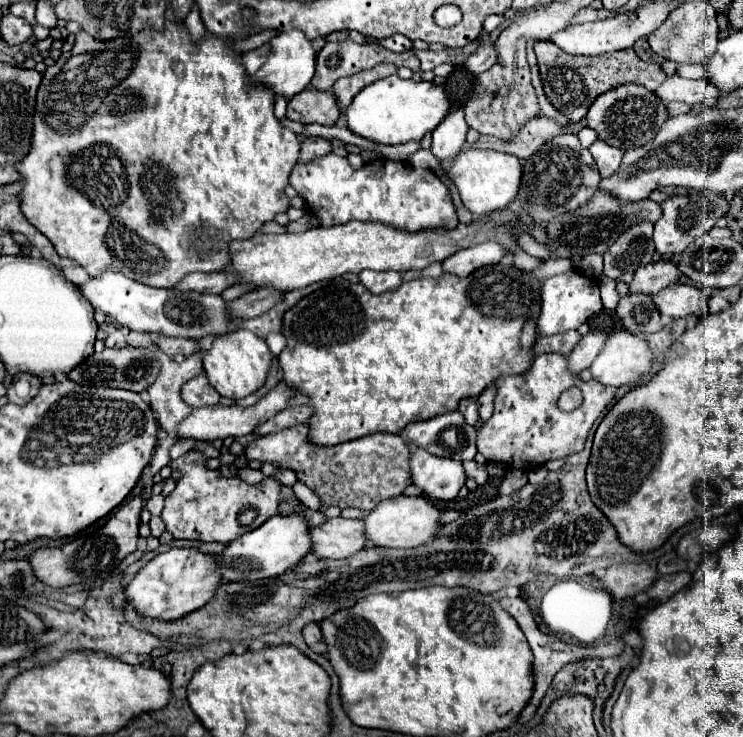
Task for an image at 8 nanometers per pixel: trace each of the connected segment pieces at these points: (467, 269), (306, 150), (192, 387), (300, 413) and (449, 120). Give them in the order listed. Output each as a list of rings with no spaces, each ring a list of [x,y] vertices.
[[[486,242],[478,244],[466,250],[456,252],[454,256],[446,258],[442,262],[442,272],[444,274],[454,274],[454,276],[468,276],[476,268],[488,266],[488,264],[498,264],[504,258],[504,250],[496,242]]]
[[[306,138],[302,142],[302,150],[300,150],[300,162],[304,160],[312,160],[312,158],[318,158],[318,156],[324,156],[332,150],[332,142],[326,140],[326,138]]]
[[[196,376],[194,380],[188,380],[182,386],[182,400],[186,400],[186,404],[190,404],[192,408],[202,408],[202,406],[212,406],[218,404],[220,394],[210,386],[208,378]]]
[[[292,406],[292,408],[286,408],[284,412],[278,412],[278,414],[272,416],[270,420],[266,420],[264,424],[260,424],[260,426],[256,428],[256,432],[262,434],[262,436],[274,434],[274,432],[292,428],[292,426],[296,426],[296,424],[308,422],[312,414],[314,414],[314,408],[312,408],[312,406]]]
[[[458,108],[450,112],[442,120],[442,124],[432,132],[430,152],[440,160],[454,158],[466,146],[466,130],[468,130],[468,124],[464,120],[464,110]]]

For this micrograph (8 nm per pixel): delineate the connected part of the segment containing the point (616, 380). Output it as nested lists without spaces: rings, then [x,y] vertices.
[[[618,330],[608,338],[604,350],[592,362],[596,380],[610,386],[638,386],[640,378],[654,366],[654,354],[648,342],[632,332]]]

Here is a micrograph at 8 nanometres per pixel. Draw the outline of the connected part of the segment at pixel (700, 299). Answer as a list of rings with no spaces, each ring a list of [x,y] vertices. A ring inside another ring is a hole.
[[[672,284],[652,298],[664,316],[686,318],[690,314],[700,314],[700,312],[704,316],[708,314],[708,296],[696,286]]]

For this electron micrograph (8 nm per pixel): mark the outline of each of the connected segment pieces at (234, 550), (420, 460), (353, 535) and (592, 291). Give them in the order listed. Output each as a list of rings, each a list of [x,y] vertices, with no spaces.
[[[292,512],[288,516],[272,516],[260,528],[246,532],[238,540],[230,542],[222,556],[218,556],[220,572],[224,580],[240,582],[240,580],[260,580],[274,578],[284,574],[302,562],[302,558],[312,552],[310,526],[302,512]]]
[[[418,448],[410,462],[412,480],[422,492],[436,500],[452,500],[466,482],[466,472],[458,460],[438,458]]]
[[[342,516],[330,518],[326,524],[316,526],[312,530],[312,540],[318,558],[334,558],[334,560],[354,556],[368,544],[368,538],[364,534],[364,522],[346,520]]]
[[[578,270],[552,276],[542,284],[542,312],[538,318],[538,330],[540,334],[546,334],[546,336],[560,334],[566,330],[576,330],[580,324],[584,324],[590,316],[598,314],[600,310],[602,310],[602,302],[600,302],[596,280],[580,274]]]

